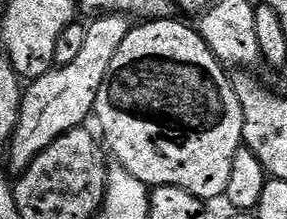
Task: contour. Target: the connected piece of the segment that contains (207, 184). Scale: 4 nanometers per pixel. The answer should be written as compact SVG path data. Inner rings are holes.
M148 19L137 24L122 39L122 47L118 47L118 55L114 55L114 63L110 63L110 71L106 71L106 79L102 79L102 87L98 91L95 120L100 120L99 132L102 134L103 144L108 144L107 152L116 156L115 164L119 168L130 171L134 179L138 179L144 185L155 187L169 185L170 187L182 187L190 191L190 195L200 198L205 203L211 203L215 197L223 198L228 192L230 183L230 167L234 167L234 155L242 147L244 136L242 135L242 107L238 103L238 95L232 86L232 77L226 72L225 66L208 49L207 43L200 38L199 32L188 25L183 25L180 19Z

